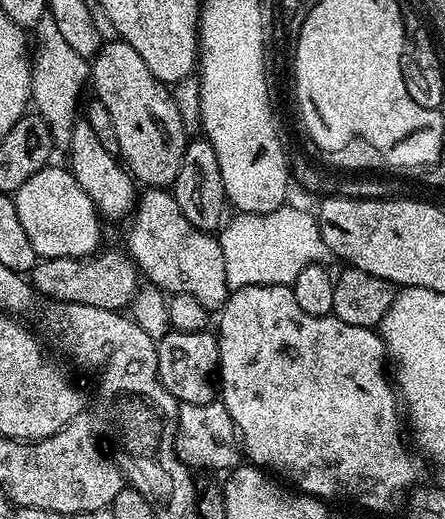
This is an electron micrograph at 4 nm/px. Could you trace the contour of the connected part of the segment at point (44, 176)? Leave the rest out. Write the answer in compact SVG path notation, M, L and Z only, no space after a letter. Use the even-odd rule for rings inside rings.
M56 165L43 166L16 190L18 220L22 220L22 229L30 236L30 244L34 244L34 252L40 258L87 258L101 249L102 218L90 196L82 192L82 184L78 184L71 169L63 170Z

